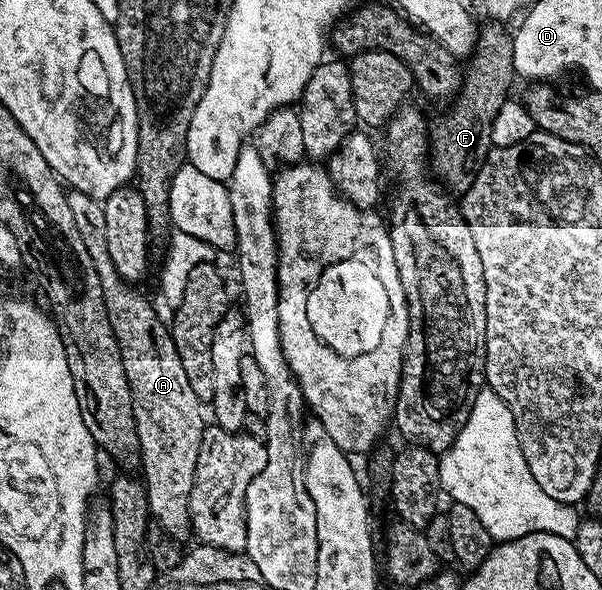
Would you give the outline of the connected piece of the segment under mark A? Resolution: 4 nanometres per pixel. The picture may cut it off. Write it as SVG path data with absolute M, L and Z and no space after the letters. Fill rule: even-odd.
M79 190L66 195L68 208L72 208L72 220L76 220L76 232L96 264L100 276L104 308L108 308L108 324L116 336L120 348L120 360L124 364L124 376L128 376L128 388L132 392L134 427L138 433L138 453L141 481L146 488L151 519L162 527L161 533L171 540L190 538L190 498L196 476L196 460L200 454L202 432L207 419L202 419L204 403L188 384L184 364L180 364L180 352L176 352L174 338L167 323L158 319L154 306L131 283L125 282L108 256L108 236L104 236L104 208L97 198Z

